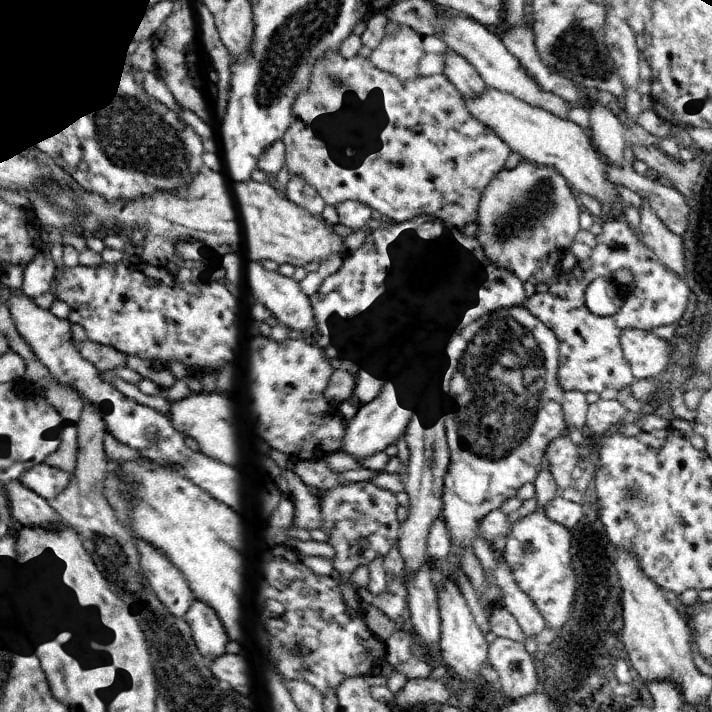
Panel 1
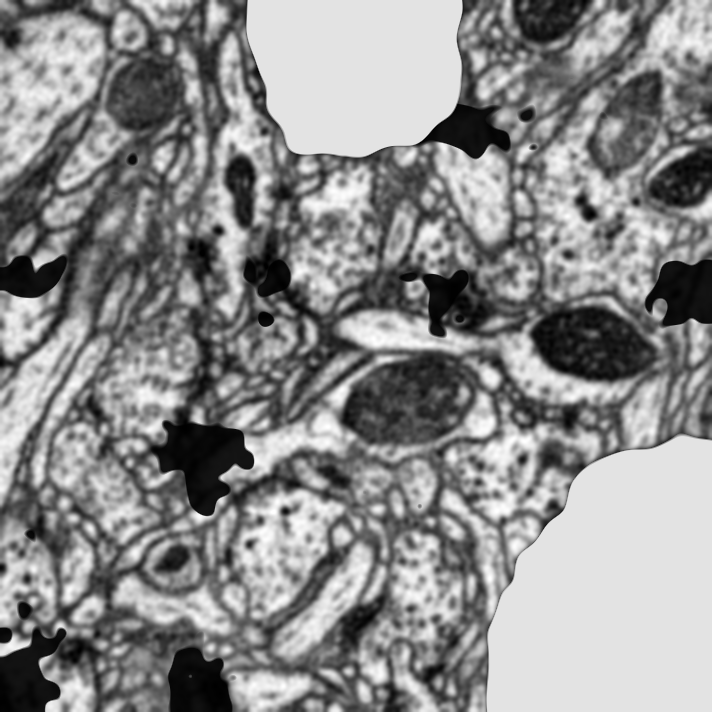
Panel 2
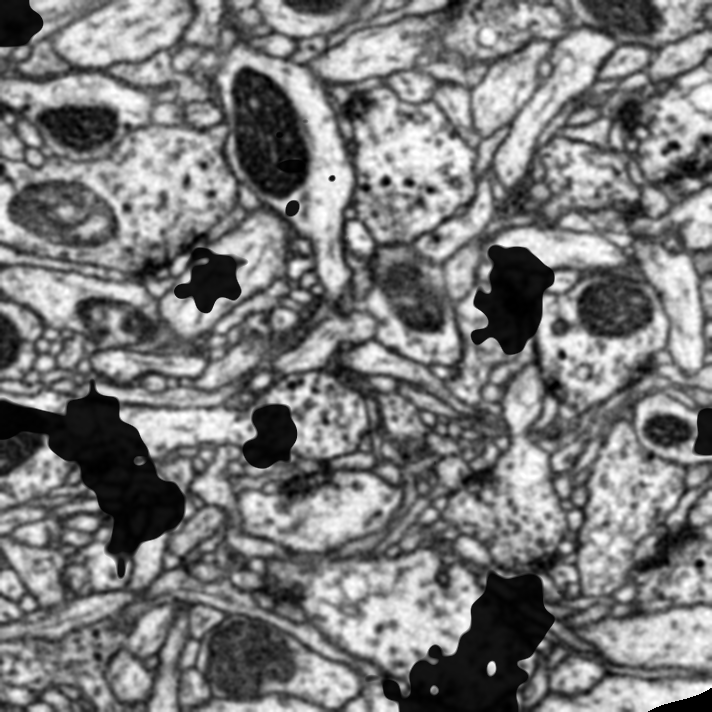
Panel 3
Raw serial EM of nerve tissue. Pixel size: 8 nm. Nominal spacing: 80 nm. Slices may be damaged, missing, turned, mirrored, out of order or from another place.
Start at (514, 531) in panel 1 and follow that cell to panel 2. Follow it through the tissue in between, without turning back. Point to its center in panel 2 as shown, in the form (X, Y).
(282, 534)

